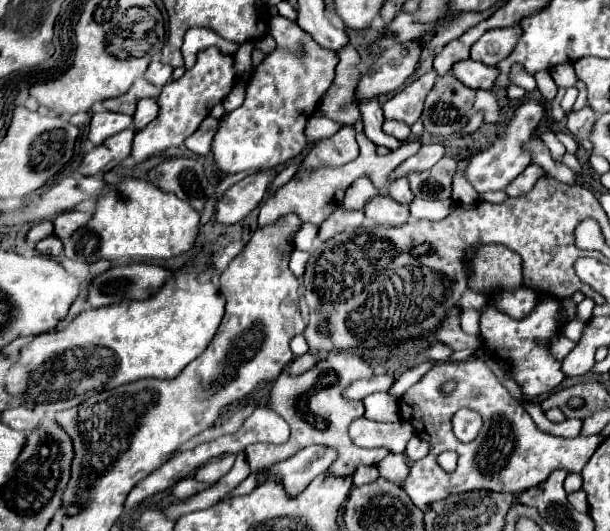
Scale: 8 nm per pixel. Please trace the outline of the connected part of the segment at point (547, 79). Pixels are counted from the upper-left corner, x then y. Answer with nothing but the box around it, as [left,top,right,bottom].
[534,70,558,102]

